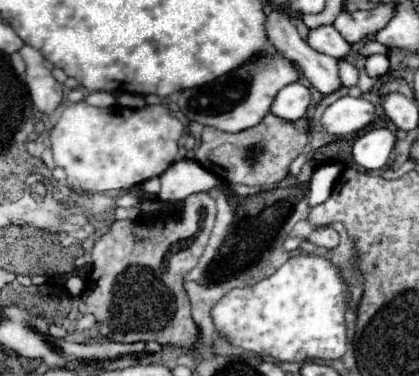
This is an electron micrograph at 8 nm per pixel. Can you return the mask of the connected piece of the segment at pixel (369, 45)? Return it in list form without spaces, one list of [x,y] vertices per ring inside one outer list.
[[[366,39],[364,43],[362,43],[362,47],[356,51],[360,57],[366,57],[366,55],[372,55],[372,53],[382,53],[382,55],[386,55],[388,53],[388,47],[384,47],[384,45],[380,45],[380,43],[376,43],[374,39]]]

